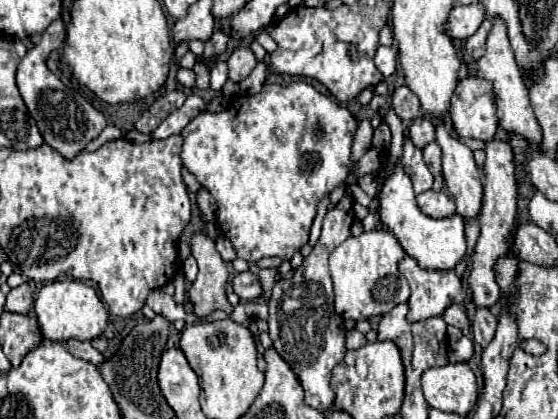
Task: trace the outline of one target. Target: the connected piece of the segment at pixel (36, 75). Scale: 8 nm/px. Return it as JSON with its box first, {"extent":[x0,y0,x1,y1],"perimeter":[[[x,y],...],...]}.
{"extent":[17,19,107,159],"perimeter":[[[61,19],[53,21],[42,34],[41,43],[31,47],[27,55],[21,59],[19,69],[17,69],[17,87],[21,91],[21,97],[35,119],[43,141],[51,145],[59,155],[71,159],[77,157],[99,133],[107,127],[107,121],[103,113],[99,113],[89,101],[85,101],[79,93],[69,91],[45,65],[47,55],[63,46],[65,41],[65,25]]]}

